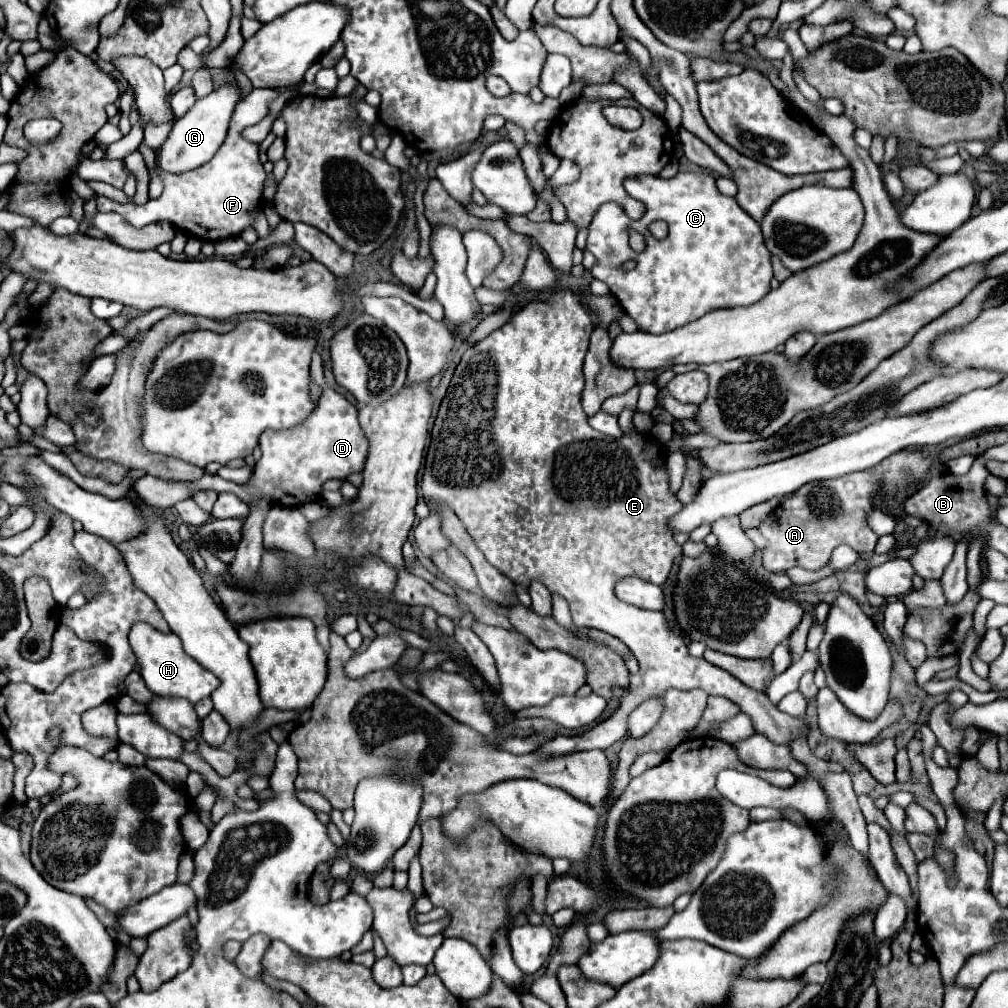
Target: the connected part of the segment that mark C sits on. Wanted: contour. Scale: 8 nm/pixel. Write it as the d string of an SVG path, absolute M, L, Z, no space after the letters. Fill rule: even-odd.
M677 173L671 179L655 175L627 177L623 183L625 191L645 205L645 215L639 221L631 221L617 203L605 203L593 215L589 225L587 249L595 255L597 263L589 269L593 279L609 285L613 297L621 303L625 313L637 321L637 325L647 333L667 333L685 323L691 323L711 309L753 305L769 291L769 281L773 277L771 253L767 251L761 235L759 223L749 217L733 197L719 193L715 179L707 173ZM661 219L669 225L669 235L665 239L655 239L647 225ZM629 229L635 229L645 237L645 251L635 253L629 247ZM635 261L635 269L625 271L623 263Z

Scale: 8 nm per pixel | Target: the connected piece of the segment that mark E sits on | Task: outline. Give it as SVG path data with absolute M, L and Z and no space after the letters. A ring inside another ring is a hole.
M555 289L553 291L553 295L547 299L547 301L533 301L533 303L529 303L527 307L523 307L521 311L517 311L513 317L511 317L511 321L507 321L507 325L503 325L503 327L499 327L499 329L495 329L491 335L487 335L483 341L479 341L479 343L475 343L473 347L469 347L467 351L465 351L465 355L463 355L463 359L461 359L461 363L457 365L457 369L455 369L455 375L453 375L453 379L451 379L451 387L447 389L447 395L445 395L445 399L441 401L441 407L439 407L439 415L437 415L437 419L435 419L435 425L433 425L433 431L431 431L431 445L429 445L429 451L427 451L427 457L425 457L425 473L423 473L423 483L421 483L421 489L423 489L423 497L425 499L437 499L437 501L443 501L459 519L461 519L461 523L467 527L467 531L473 535L473 539L477 541L477 545L481 547L481 551L485 553L485 557L487 557L487 561L493 565L493 567L497 567L503 575L507 575L515 585L521 585L521 587L529 587L531 585L531 581L539 581L539 583L543 583L551 593L555 593L555 595L563 595L565 597L565 601L569 603L569 609L571 609L571 615L573 615L573 623L577 625L577 627L593 627L593 629L599 629L599 631L605 631L605 633L609 633L609 635L613 635L613 637L617 637L617 639L621 639L629 649L631 649L631 653L635 655L635 659L639 661L639 673L637 675L633 675L631 677L631 681L629 681L629 689L627 689L627 693L625 693L625 697L621 697L621 703L617 705L617 709L613 711L613 715L611 717L607 717L605 721L601 721L599 725L595 725L593 729L587 729L585 733L581 733L581 735L573 735L573 737L563 737L563 735L557 735L553 741L549 741L545 747L541 747L539 751L535 751L535 753L539 753L539 755L567 755L567 753L573 753L573 751L581 751L581 749L607 749L607 747L611 747L613 743L617 743L617 741L621 741L625 735L627 735L627 717L631 715L631 711L633 709L637 709L643 701L647 701L647 699L651 699L651 697L659 697L663 691L667 691L667 689L671 689L671 687L675 687L675 689L681 689L681 691L691 691L691 689L703 689L705 693L709 693L709 695L719 695L719 697L727 697L729 701L733 701L735 705L739 705L739 709L741 709L741 713L747 713L749 717L751 717L751 721L753 721L753 729L755 729L755 733L761 733L765 735L769 740L773 741L774 743L789 743L791 741L791 737L805 737L807 735L807 725L805 725L805 719L797 719L797 717L791 717L791 715L785 715L785 713L781 713L779 709L763 695L763 693L759 693L759 691L753 691L753 689L749 689L747 685L743 685L741 681L737 681L731 673L727 673L725 669L719 669L719 667L715 667L715 665L711 665L709 661L705 661L705 659L697 659L697 657L691 657L689 655L689 651L687 651L687 645L685 645L685 639L679 635L679 633L675 633L675 631L671 631L669 629L669 625L667 625L667 619L665 619L665 615L661 613L661 611L645 611L645 609L639 609L639 607L633 607L633 605L627 605L627 603L623 603L623 601L619 601L619 599L615 599L615 591L613 591L613 587L615 587L615 583L617 583L617 579L619 577L629 577L629 576L636 576L639 578L643 578L643 580L649 581L651 583L662 585L666 582L667 577L669 575L669 571L671 571L671 567L673 567L673 563L675 563L675 559L677 557L681 557L681 545L673 539L673 533L671 533L671 529L669 529L669 519L675 515L675 513L679 513L679 509L683 509L683 503L677 499L677 493L673 493L671 489L669 489L669 473L667 473L667 465L665 465L665 461L667 461L667 455L669 455L669 451L667 451L667 447L663 445L663 443L659 443L657 439L653 439L653 437L647 437L647 435L643 435L643 433L639 433L639 431L631 431L631 433L625 433L621 439L613 439L613 437L609 437L609 435L603 435L603 433L599 433L599 431L595 431L595 429L591 429L589 427L589 423L587 423L587 415L583 413L583 409L581 409L581 393L583 393L583 387L585 387L585 377L583 377L583 359L585 359L585 353L587 353L587 347L589 347L589 337L591 337L591 333L593 333L593 329L595 329L595 315L593 315L593 311L585 305L585 301L581 299L581 295L579 293L573 293L571 289L567 291L567 289Z

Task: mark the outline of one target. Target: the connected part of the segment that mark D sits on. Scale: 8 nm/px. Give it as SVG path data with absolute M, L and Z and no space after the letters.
M329 387L323 391L317 409L307 417L307 421L283 433L265 431L261 435L261 441L263 457L253 467L251 479L243 485L209 473L205 473L199 481L191 481L191 485L179 485L179 481L163 481L159 477L147 475L137 483L137 493L147 505L157 509L165 509L187 497L193 497L197 489L235 493L247 505L259 505L267 499L271 505L297 507L317 501L317 497L321 495L321 487L327 479L347 479L351 473L361 473L369 449L367 437L357 421L357 407Z

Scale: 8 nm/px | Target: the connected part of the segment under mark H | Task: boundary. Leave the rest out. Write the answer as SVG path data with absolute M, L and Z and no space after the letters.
M135 623L129 633L129 645L137 657L137 663L141 667L141 675L155 695L175 695L175 697L185 697L193 705L201 701L203 697L209 697L221 681L201 667L193 657L187 657L187 653L181 647L181 641L175 633L163 633L159 629L153 629L153 625L147 623Z

